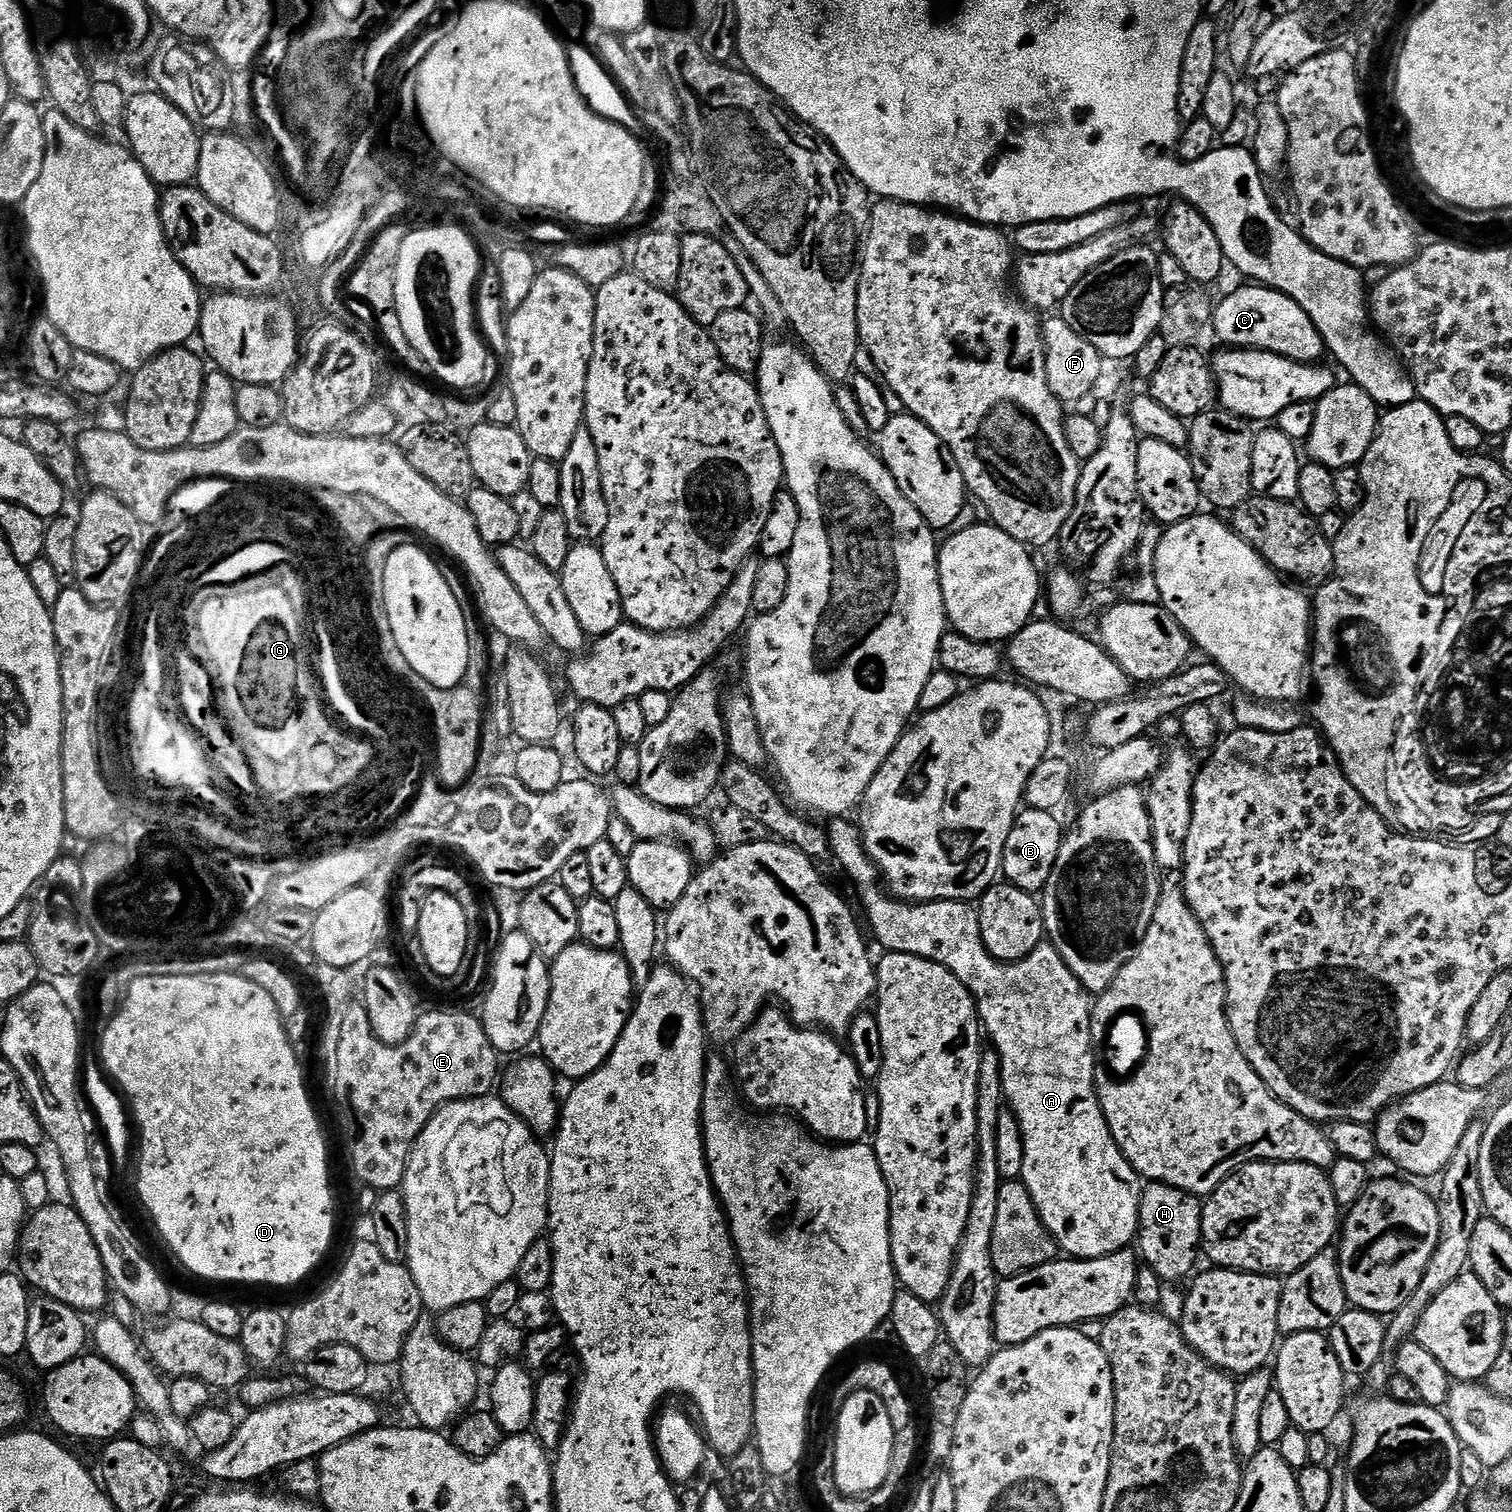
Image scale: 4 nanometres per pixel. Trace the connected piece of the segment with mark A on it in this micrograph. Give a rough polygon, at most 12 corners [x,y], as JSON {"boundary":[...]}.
{"boundary":[[826,829],[881,949],[975,996],[1059,1251],[1140,1231],[1144,1182],[1096,1088],[1094,1004],[1058,946],[991,955],[962,900],[882,896]]}

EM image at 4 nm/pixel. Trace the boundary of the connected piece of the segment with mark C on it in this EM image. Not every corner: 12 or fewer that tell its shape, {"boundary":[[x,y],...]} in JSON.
{"boundary":[[1245,284],[1223,297],[1212,330],[1232,348],[1300,363],[1325,353],[1288,295]]}

